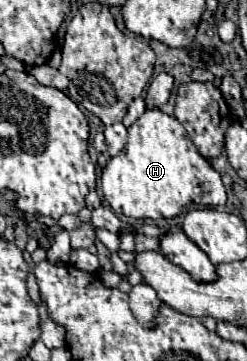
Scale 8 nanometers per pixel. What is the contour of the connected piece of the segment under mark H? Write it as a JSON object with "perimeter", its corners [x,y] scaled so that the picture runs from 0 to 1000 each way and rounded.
{"perimeter":[[[591,305],[518,355],[510,410],[445,438],[445,454],[429,454],[405,504],[445,576],[551,609],[704,604],[761,565],[915,565],[915,526],[891,482],[802,427],[745,349],[704,321],[648,305]]]}

